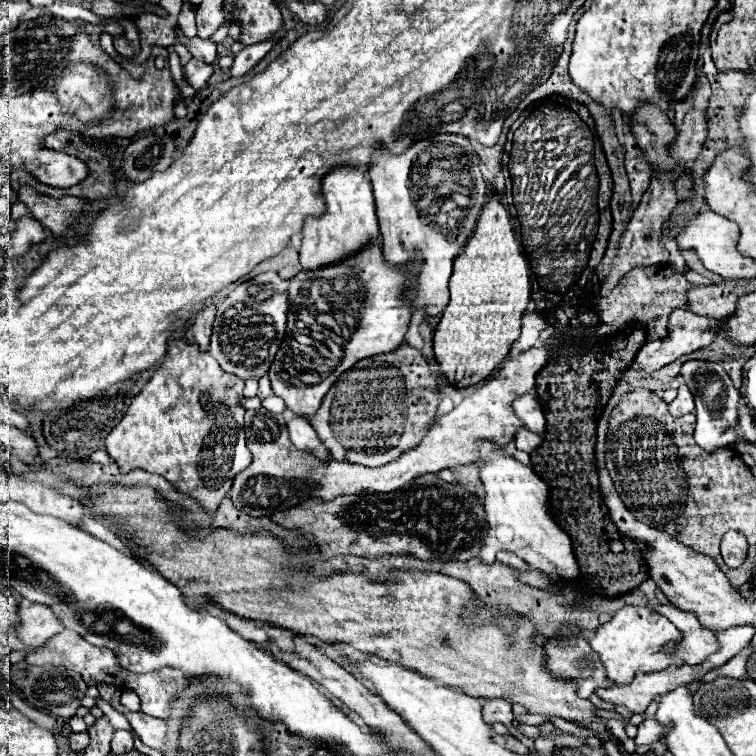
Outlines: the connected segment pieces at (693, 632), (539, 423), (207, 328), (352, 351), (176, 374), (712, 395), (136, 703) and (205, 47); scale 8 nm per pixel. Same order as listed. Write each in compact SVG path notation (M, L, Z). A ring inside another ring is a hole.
M670 604L658 606L656 610L660 614L664 614L670 622L674 622L678 626L678 630L684 634L684 642L680 642L680 646L674 648L674 654L680 654L680 658L686 658L686 664L696 666L700 662L706 662L708 656L720 648L716 634L712 630L700 626L700 622L694 618L694 614L676 610Z
M528 394L528 396L518 398L514 402L514 410L516 410L516 416L526 422L528 430L532 430L536 434L544 434L546 416L544 416L544 410L542 410L538 394Z
M208 304L202 312L198 312L198 314L196 314L192 328L186 332L186 340L194 342L202 352L208 352L214 316L216 316L216 308L214 308L212 304Z
M370 244L352 258L324 266L312 272L300 272L290 280L290 312L288 312L288 334L284 346L276 354L276 362L270 366L272 392L286 402L286 408L300 418L310 418L322 404L322 398L330 386L340 378L342 372L350 370L358 360L370 358L376 354L392 352L404 342L404 334L410 324L412 306L404 298L406 288L412 284L416 274L412 270L392 268L384 262L382 250L378 244Z
M170 340L170 350L168 350L168 356L164 358L162 366L154 372L154 376L150 378L150 382L144 386L144 390L136 396L136 400L132 400L126 416L120 420L118 426L114 426L114 430L108 434L106 438L106 452L108 456L118 464L120 472L126 474L130 470L136 470L136 468L142 468L146 472L152 472L152 474L160 474L164 476L172 486L176 486L178 492L194 498L202 508L206 508L210 514L216 514L218 506L222 504L222 500L228 496L230 492L230 486L232 486L232 480L238 472L242 472L244 468L248 468L248 462L252 460L250 454L248 454L248 448L246 448L246 438L244 438L244 408L240 406L240 400L242 400L242 388L244 388L244 380L232 376L232 374L226 374L218 362L214 358L210 358L210 354L202 354L196 346L192 344L186 344L184 340Z
M690 360L682 366L680 376L686 380L686 384L696 400L696 430L694 430L696 444L700 448L704 448L706 452L716 452L720 448L734 448L736 434L726 434L726 432L738 428L740 392L732 386L732 380L724 372L724 368L714 362Z
M122 690L120 702L122 702L126 708L130 708L130 710L140 710L140 700L138 700L137 694L132 690Z
M178 26L174 28L174 32L176 32L176 38L192 52L194 58L200 58L208 64L212 64L216 60L216 44L214 42L206 42L206 40L200 40L200 38L186 38L184 32Z

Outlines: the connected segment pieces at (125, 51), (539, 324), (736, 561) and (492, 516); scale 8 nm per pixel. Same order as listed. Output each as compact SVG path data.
M120 36L120 38L114 38L114 48L120 56L124 58L132 58L134 56L134 48L130 46L130 42L126 40L126 36Z
M536 309L534 311L536 313L525 314L522 318L520 340L514 342L516 350L528 350L528 348L532 348L536 344L536 340L539 339L540 334L552 326L551 322L544 318L541 313Z
M734 530L724 534L724 538L722 538L722 558L730 568L742 566L742 562L746 560L746 550L748 550L748 544L746 544L744 534L734 532Z
M480 442L478 452L480 462L484 464L480 468L480 478L486 490L484 510L488 522L488 534L484 538L480 558L484 562L494 562L500 550L508 550L518 554L538 572L558 576L562 580L578 580L580 568L572 552L572 540L558 526L552 508L548 506L548 484L540 482L530 466L516 462L512 456L506 454L506 450L492 446L490 442Z

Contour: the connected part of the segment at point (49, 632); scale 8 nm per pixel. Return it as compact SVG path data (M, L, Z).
M24 598L18 602L18 618L20 624L16 634L28 648L38 648L64 630L62 622L52 614L52 610L48 610L48 606L34 606Z

